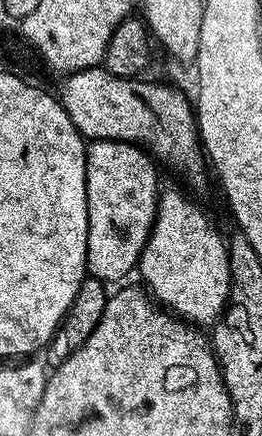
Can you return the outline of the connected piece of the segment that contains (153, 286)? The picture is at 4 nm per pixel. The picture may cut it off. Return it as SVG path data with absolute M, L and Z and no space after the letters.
M164 188L160 192L151 237L145 243L143 254L139 257L137 273L143 276L142 284L162 308L196 327L214 326L227 307L231 286L227 241L219 234L218 227L211 222L210 215L203 213L202 207L194 205L179 189Z

